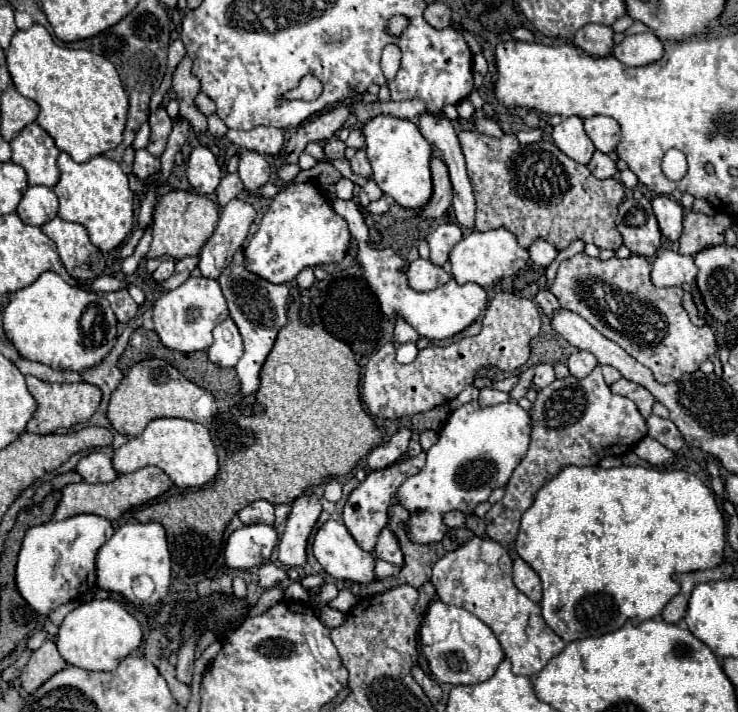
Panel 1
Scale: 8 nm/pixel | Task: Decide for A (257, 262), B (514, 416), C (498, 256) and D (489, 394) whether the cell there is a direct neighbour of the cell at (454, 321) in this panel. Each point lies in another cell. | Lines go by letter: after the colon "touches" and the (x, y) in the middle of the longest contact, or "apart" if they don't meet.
A: touches (342, 217)
B: apart
C: touches (469, 281)
D: apart

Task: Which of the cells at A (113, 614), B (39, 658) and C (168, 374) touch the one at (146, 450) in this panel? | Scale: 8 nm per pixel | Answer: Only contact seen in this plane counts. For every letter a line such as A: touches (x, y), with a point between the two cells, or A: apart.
A: apart
B: apart
C: touches (169, 417)

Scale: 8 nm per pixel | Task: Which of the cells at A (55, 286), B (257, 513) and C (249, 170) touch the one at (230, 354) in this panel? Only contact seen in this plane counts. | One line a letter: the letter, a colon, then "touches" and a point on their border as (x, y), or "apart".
A: apart
B: apart
C: apart

